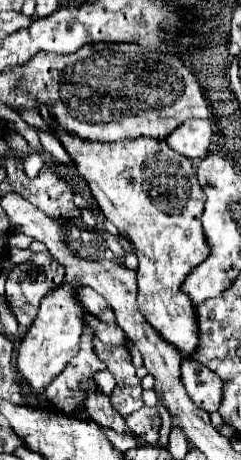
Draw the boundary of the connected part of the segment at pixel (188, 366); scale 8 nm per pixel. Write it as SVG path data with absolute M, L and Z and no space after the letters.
M182 359L180 371L180 379L194 403L204 411L216 411L218 401L222 401L222 381L218 375L194 359Z

